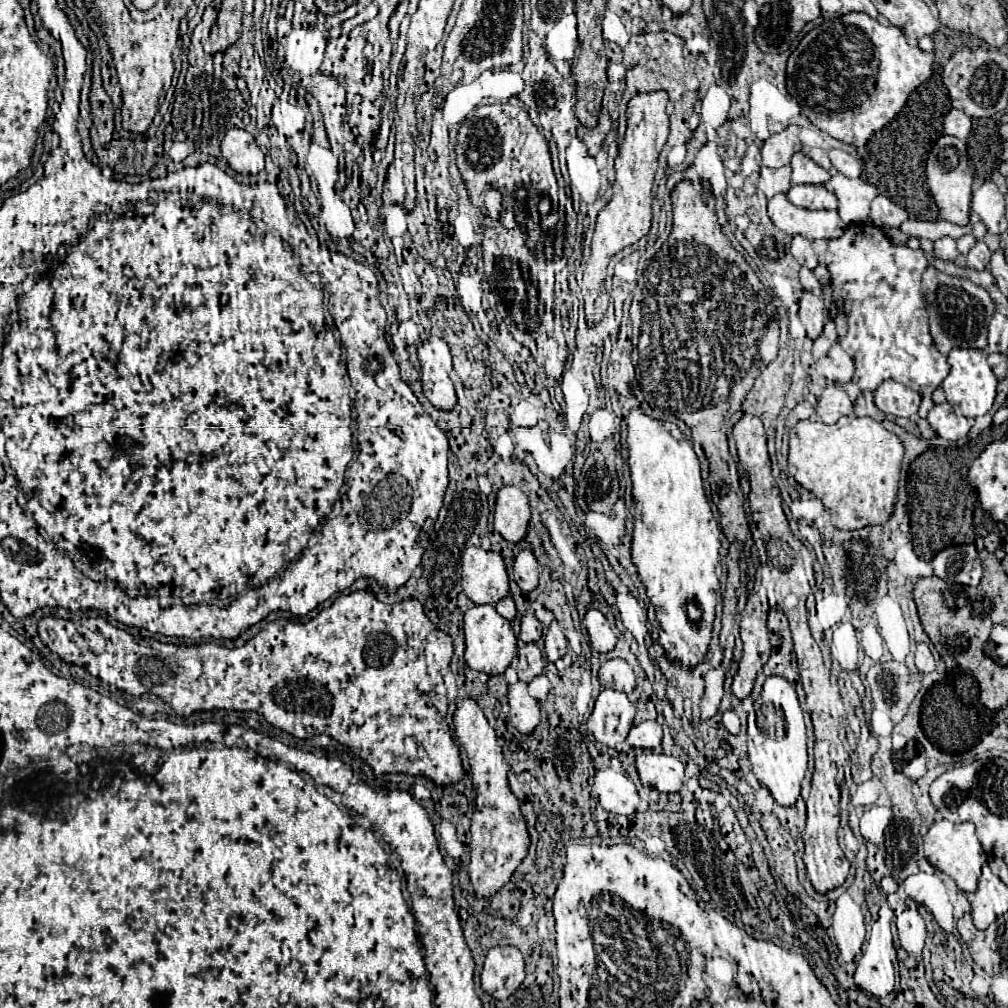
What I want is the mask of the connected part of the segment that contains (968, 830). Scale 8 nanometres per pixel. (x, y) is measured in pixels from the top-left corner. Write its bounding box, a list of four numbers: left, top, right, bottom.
[923,819,987,893]

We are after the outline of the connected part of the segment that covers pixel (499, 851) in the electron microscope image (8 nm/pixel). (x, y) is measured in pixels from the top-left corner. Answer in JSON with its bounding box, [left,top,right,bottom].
[453,699,529,897]

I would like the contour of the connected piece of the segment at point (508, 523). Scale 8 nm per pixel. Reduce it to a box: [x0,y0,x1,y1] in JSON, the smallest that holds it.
[495,485,529,543]

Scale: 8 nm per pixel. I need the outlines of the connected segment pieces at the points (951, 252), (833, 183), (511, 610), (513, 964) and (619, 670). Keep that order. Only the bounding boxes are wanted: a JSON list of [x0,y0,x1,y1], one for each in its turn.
[[935,237,959,261],[825,175,879,223],[495,597,517,621],[481,945,525,1001],[599,659,635,693]]

